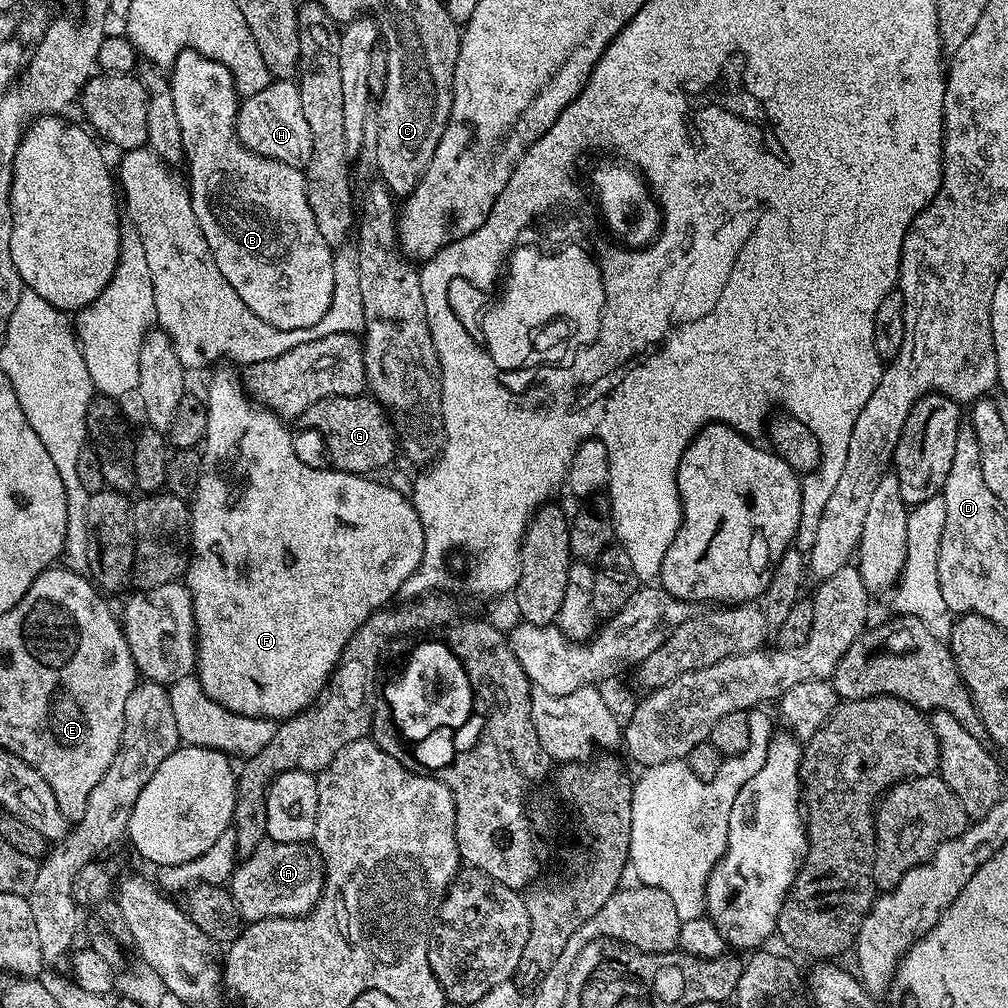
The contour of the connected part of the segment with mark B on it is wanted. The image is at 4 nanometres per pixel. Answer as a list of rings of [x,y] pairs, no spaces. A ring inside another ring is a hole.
[[[191,50],[180,52],[178,58],[170,65],[170,79],[172,93],[174,94],[174,110],[178,114],[178,126],[182,130],[182,146],[184,147],[184,160],[188,164],[188,180],[186,187],[192,198],[192,209],[198,218],[198,222],[204,231],[206,242],[210,246],[210,254],[214,254],[214,262],[218,262],[218,270],[222,270],[222,278],[234,286],[234,294],[262,318],[262,322],[270,322],[278,330],[302,330],[306,326],[314,326],[322,322],[322,314],[330,310],[330,298],[334,294],[334,266],[332,265],[333,249],[328,247],[326,238],[318,234],[318,222],[314,222],[314,214],[310,214],[310,202],[308,201],[308,181],[305,173],[294,166],[286,166],[286,162],[271,160],[265,156],[259,156],[250,151],[236,133],[236,112],[240,109],[240,100],[236,90],[236,79],[222,66],[222,62],[214,62],[202,54]]]

